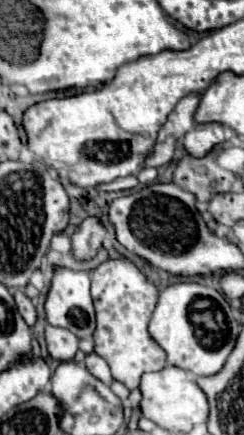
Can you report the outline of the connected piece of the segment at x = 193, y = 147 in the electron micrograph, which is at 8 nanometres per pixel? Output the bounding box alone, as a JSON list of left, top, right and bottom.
[183,122,225,158]

